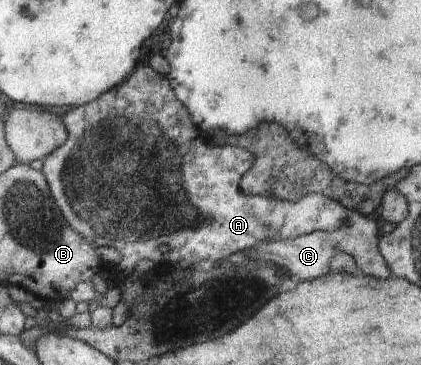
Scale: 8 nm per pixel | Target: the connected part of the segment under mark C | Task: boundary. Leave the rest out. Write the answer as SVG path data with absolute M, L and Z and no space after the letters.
M378 207L372 214L364 216L356 211L349 212L349 218L342 226L330 232L316 231L308 235L297 236L286 240L268 241L257 244L256 247L249 249L248 253L251 260L271 261L278 264L288 272L289 275L298 276L300 281L312 280L330 272L330 264L338 251L353 256L359 270L364 275L374 278L385 279L391 275L384 258L378 248L378 237L380 228L378 222L381 220L382 207Z

